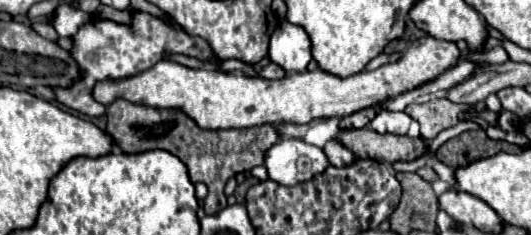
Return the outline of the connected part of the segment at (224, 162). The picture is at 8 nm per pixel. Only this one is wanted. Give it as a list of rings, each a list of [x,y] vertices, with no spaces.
[[[117,98],[107,106],[107,128],[113,144],[127,154],[139,154],[149,150],[167,150],[185,162],[191,182],[203,182],[209,194],[203,202],[207,214],[217,214],[227,206],[225,184],[239,172],[263,164],[263,154],[269,144],[275,144],[281,134],[273,124],[263,124],[243,130],[203,130],[179,108],[151,108],[147,104],[133,104],[125,98]]]

